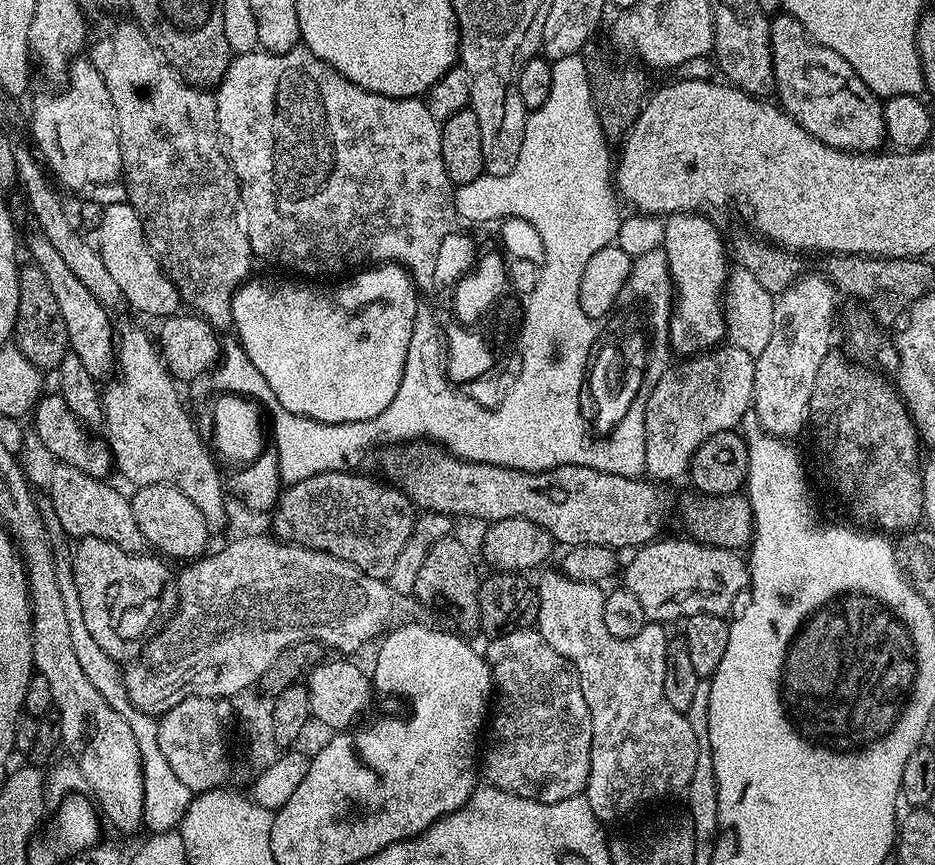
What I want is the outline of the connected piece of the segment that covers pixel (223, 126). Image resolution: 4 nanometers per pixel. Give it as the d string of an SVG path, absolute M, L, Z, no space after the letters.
M303 44L297 45L294 50L286 54L257 50L237 55L220 80L214 95L216 124L220 128L228 161L232 163L232 169L240 183L241 209L253 257L260 259L261 256L272 264L281 264L282 267L292 271L289 273L299 274L304 278L340 278L365 266L400 264L408 269L417 289L424 290L436 284L435 263L439 244L454 231L452 223L457 222L458 215L454 185L449 180L446 166L442 162L442 138L440 137L442 124L434 118L434 114L430 114L427 103L423 99L410 96L390 98L382 94L374 94L370 90L362 90L362 86L338 74L338 70L322 62L322 58L318 58Z

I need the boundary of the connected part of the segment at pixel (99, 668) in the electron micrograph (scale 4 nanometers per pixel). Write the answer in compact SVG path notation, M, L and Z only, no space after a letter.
M57 559L56 573L58 590L62 590L62 602L66 606L66 615L70 621L70 639L74 641L74 654L78 658L78 663L82 666L86 678L90 678L94 690L98 690L98 694L102 694L102 698L110 702L112 709L122 714L122 718L126 718L130 730L134 730L134 738L140 750L140 761L144 766L143 827L149 828L147 831L152 834L179 829L194 794L186 786L186 782L182 782L182 778L178 778L178 774L170 770L170 762L166 762L166 754L162 754L162 746L158 746L159 719L153 713L143 712L132 705L126 694L121 665L114 658L110 658L110 654L106 654L106 650L102 650L102 646L98 646L98 642L94 642L90 635L90 629L86 627L86 618L82 618L82 601L78 598L78 586L74 582L71 559Z

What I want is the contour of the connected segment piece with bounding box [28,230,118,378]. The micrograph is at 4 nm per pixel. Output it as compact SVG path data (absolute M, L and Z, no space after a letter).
M33 230L28 236L28 252L33 256L31 258L34 264L41 268L42 273L46 274L46 279L50 282L50 287L54 290L54 295L58 298L59 309L62 310L62 318L65 319L68 327L68 346L71 351L76 352L78 358L82 358L83 365L90 374L97 378L103 376L111 377L114 372L114 365L117 363L117 341L114 339L114 328L112 332L112 320L108 317L109 309L98 302L98 298L94 298L94 294L90 294L90 290L86 290L86 286L82 286L82 282L78 282L78 278L74 278L74 270L70 270L70 266L66 266L66 262L62 258L62 254L58 254L54 242L50 242L50 238L46 238L46 234L39 230Z

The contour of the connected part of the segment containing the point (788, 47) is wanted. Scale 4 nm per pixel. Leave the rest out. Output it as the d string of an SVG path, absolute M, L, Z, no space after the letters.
M776 14L770 20L772 30L770 40L772 42L772 78L774 92L780 95L779 107L783 108L792 119L797 120L814 138L831 148L842 148L845 152L870 152L881 147L885 143L886 129L884 127L884 104L881 97L876 96L858 78L858 74L834 50L822 46L817 40L812 39L808 32L798 22L798 18L787 14Z

